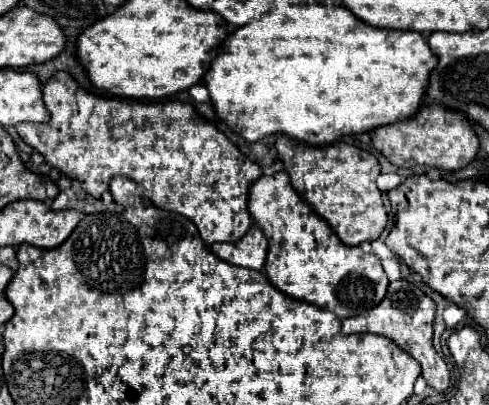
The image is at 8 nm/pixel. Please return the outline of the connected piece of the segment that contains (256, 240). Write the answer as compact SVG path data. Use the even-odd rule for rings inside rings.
M252 226L246 232L246 236L240 238L238 242L218 242L210 246L210 250L214 250L214 254L218 254L218 258L222 258L224 262L250 270L264 268L266 248L268 248L266 236L258 226Z

